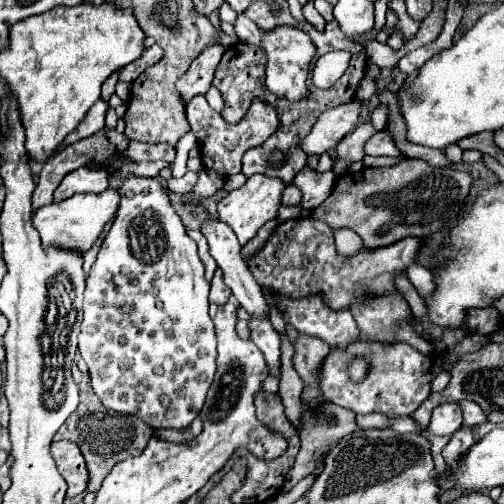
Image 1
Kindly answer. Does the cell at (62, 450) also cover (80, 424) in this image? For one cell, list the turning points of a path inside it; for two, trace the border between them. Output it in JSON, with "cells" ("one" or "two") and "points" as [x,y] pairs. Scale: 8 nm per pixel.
{"cells":"two","points":[[53,441],[69,440],[80,447],[89,472],[89,484],[85,492]]}

